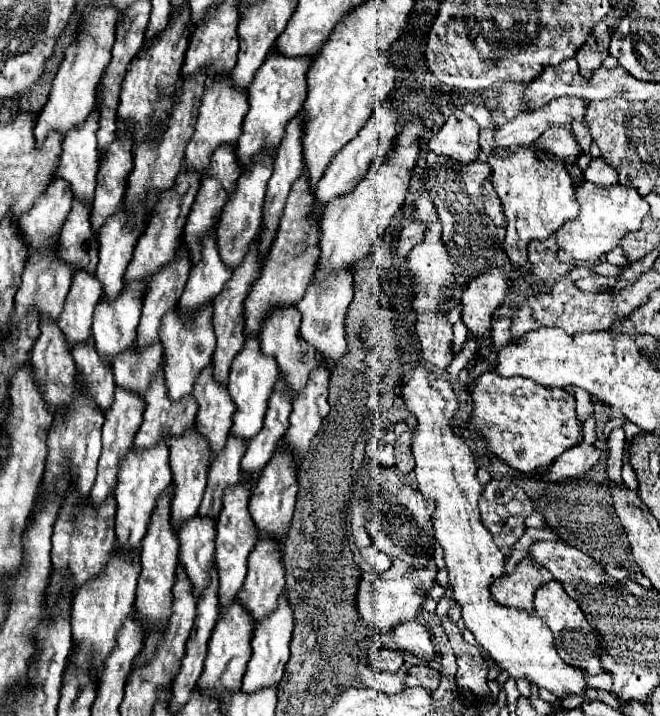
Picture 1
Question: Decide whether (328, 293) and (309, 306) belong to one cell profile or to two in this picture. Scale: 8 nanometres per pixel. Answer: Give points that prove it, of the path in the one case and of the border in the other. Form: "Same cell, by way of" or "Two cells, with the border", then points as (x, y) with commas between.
Same cell, by way of (317, 314)

